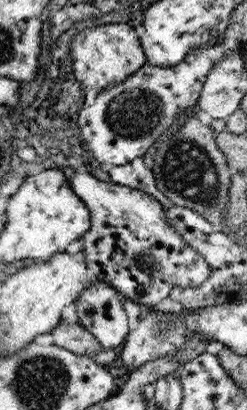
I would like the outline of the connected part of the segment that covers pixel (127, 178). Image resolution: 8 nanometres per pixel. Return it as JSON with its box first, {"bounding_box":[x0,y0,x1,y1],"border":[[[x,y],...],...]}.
{"bounding_box":[108,157,175,210],"border":[[[142,157],[123,166],[109,167],[108,173],[113,183],[123,184],[123,186],[132,187],[153,196],[166,210],[175,206],[168,197],[165,197],[157,189],[153,170],[146,167]]]}

